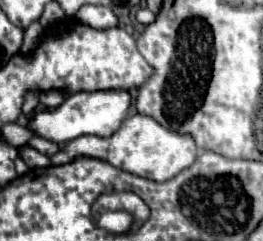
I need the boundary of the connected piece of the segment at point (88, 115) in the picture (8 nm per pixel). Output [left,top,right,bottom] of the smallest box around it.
[28,90,130,144]

